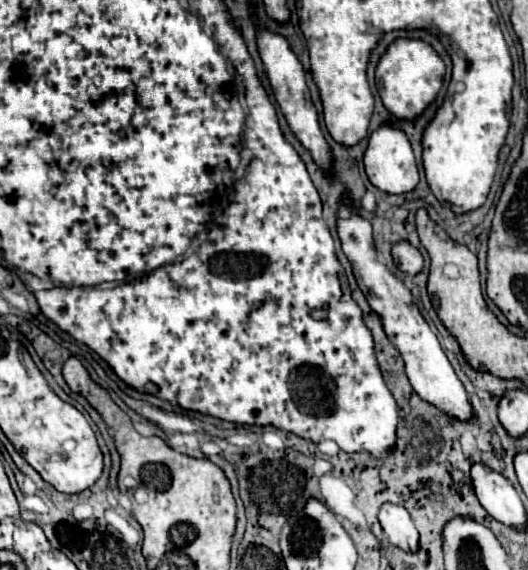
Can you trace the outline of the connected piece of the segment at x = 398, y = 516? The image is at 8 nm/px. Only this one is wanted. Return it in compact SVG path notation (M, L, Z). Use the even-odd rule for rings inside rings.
M382 504L378 520L380 520L380 526L382 526L386 538L394 546L398 546L406 552L418 550L418 530L414 528L414 522L404 506Z

